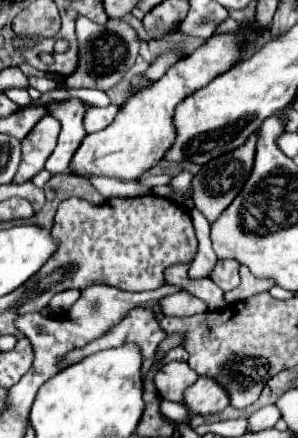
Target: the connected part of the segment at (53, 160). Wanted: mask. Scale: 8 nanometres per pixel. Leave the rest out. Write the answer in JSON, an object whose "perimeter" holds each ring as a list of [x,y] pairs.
{"perimeter":[[[54,100],[46,104],[46,110],[62,124],[58,146],[46,160],[46,170],[50,174],[68,174],[70,172],[68,162],[86,136],[84,130],[86,104],[82,100]]]}

